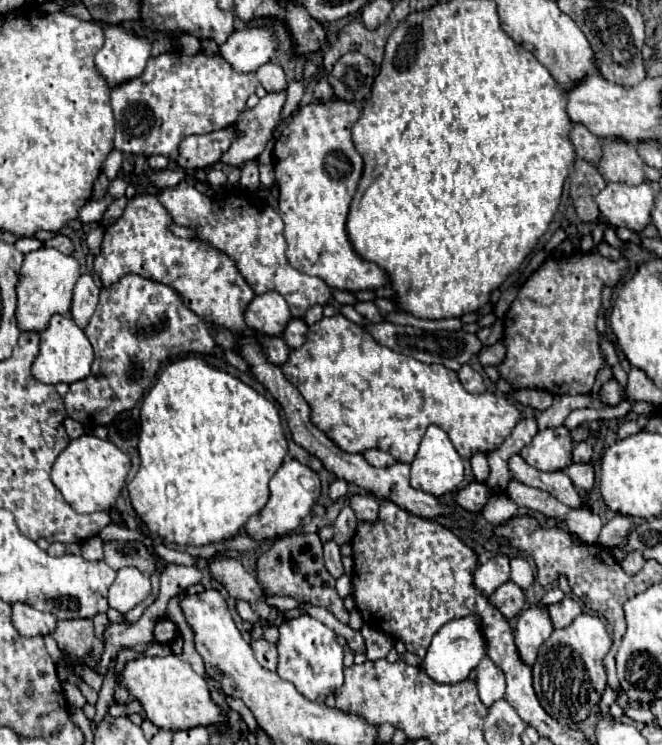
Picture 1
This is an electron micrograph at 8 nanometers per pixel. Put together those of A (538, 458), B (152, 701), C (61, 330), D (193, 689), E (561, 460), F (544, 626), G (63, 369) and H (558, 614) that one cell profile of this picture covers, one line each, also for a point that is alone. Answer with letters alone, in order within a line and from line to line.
A E
B D
C G
F
H

